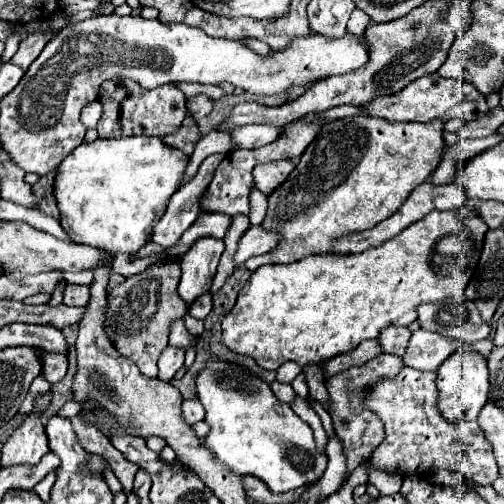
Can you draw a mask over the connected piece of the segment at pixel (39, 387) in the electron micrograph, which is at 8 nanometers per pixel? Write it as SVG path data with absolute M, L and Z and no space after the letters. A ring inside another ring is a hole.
M42 374L38 375L32 382L30 390L21 404L20 408L34 408L34 402L38 395L45 393L51 385L45 380Z

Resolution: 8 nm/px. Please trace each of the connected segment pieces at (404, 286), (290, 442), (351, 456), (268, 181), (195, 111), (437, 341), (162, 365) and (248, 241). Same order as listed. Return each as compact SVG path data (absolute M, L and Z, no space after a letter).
M432 210L428 216L424 216L416 224L408 226L400 236L396 236L390 242L384 242L384 244L380 244L380 246L376 246L372 250L364 250L360 254L314 254L314 256L306 256L306 258L302 258L298 262L292 262L292 264L268 264L268 266L260 266L256 272L252 272L248 284L240 290L238 302L232 308L232 312L222 320L222 342L230 350L234 350L234 352L252 356L266 370L276 370L286 360L294 360L300 366L304 366L308 362L322 364L322 362L326 362L328 358L332 358L336 354L354 350L362 340L376 338L380 334L380 330L386 328L386 326L408 326L410 322L416 320L416 308L420 304L424 304L424 302L438 302L438 300L444 300L444 298L462 298L464 296L464 286L470 280L474 268L478 264L480 248L484 244L484 234L486 232L488 232L488 226L484 224L484 220L476 212L470 212L466 218L462 218L458 210L444 210L444 212Z
M210 356L206 368L202 368L196 376L196 390L198 390L198 400L206 410L204 422L210 426L210 432L202 440L202 444L230 472L256 476L262 482L266 482L268 488L272 488L272 492L288 492L304 484L314 484L322 478L326 470L326 456L316 452L312 428L292 412L290 404L280 402L272 392L270 384L262 380L258 374L250 372L240 364Z
M382 352L376 358L368 360L364 366L354 366L348 372L340 372L340 374L326 380L330 398L332 398L330 414L332 414L332 420L334 420L336 434L340 438L342 446L344 446L344 456L346 456L346 466L348 466L346 476L350 476L352 470L362 462L362 458L368 458L372 454L372 450L376 448L376 444L380 444L382 438L384 438L384 426L382 426L380 418L374 412L364 410L362 404L360 404L360 398L358 398L360 388L368 388L368 384L374 384L380 378L396 376L396 372L400 372L402 366L404 364L402 364L400 356Z
M272 160L272 162L264 162L254 166L252 176L256 182L256 188L266 192L272 192L272 188L276 188L276 184L282 184L284 178L288 176L288 172L292 172L294 164L288 160Z
M196 96L196 98L188 98L188 112L200 120L204 118L208 112L212 110L212 100L208 96Z
M418 330L412 334L406 354L404 354L404 364L416 370L432 370L436 372L438 366L454 352L458 350L456 340L448 340L444 336L436 336L436 332L428 330Z
M166 346L160 360L158 360L158 368L160 368L158 378L164 382L170 382L174 378L174 374L184 366L184 354L186 354L184 348Z
M250 226L238 242L238 250L234 254L234 264L240 266L248 258L272 250L276 244L278 244L278 236L274 232L266 232L262 226Z

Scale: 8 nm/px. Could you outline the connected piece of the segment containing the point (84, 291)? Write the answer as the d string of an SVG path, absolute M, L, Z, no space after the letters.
M66 284L64 288L64 304L66 306L86 306L88 304L88 286Z

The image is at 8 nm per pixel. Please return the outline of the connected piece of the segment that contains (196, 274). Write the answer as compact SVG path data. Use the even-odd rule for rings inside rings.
M204 236L196 240L190 246L190 250L182 256L180 260L182 278L178 284L178 292L186 300L186 304L192 304L200 294L210 290L224 248L226 248L224 240L218 240L214 236Z

